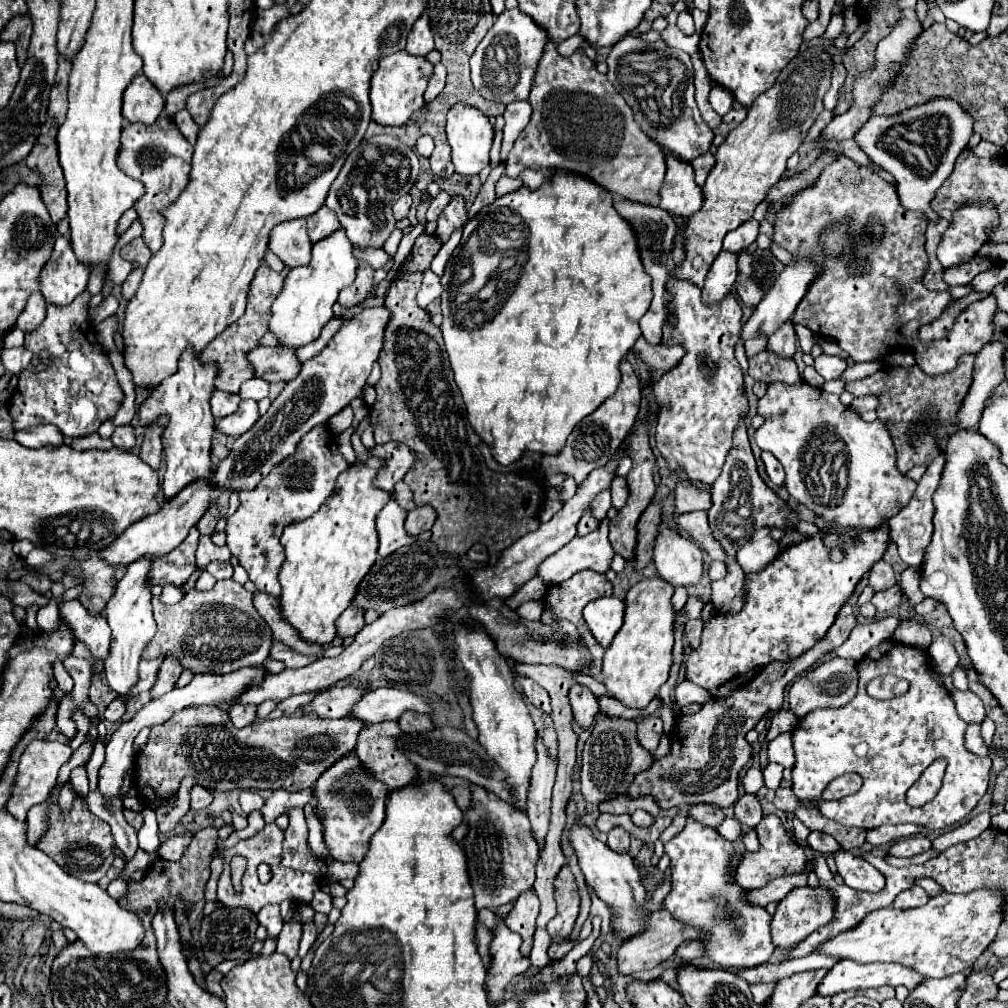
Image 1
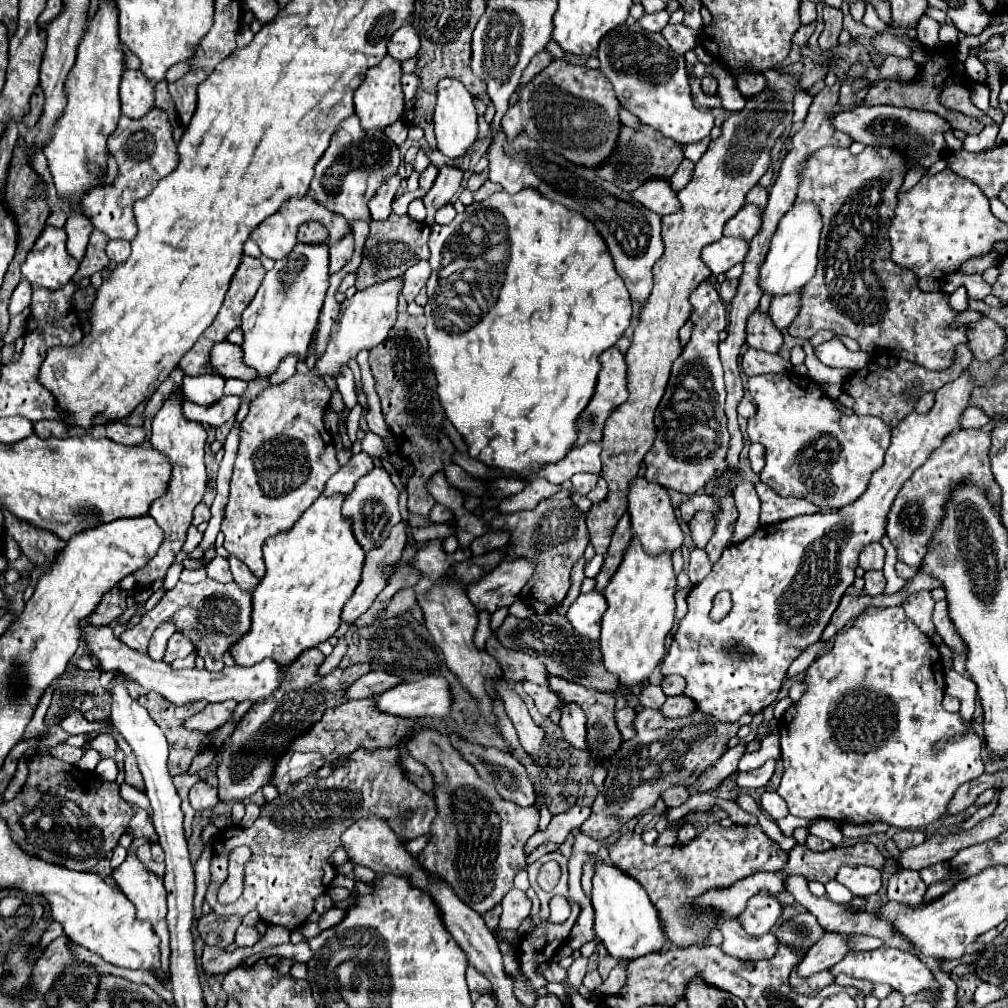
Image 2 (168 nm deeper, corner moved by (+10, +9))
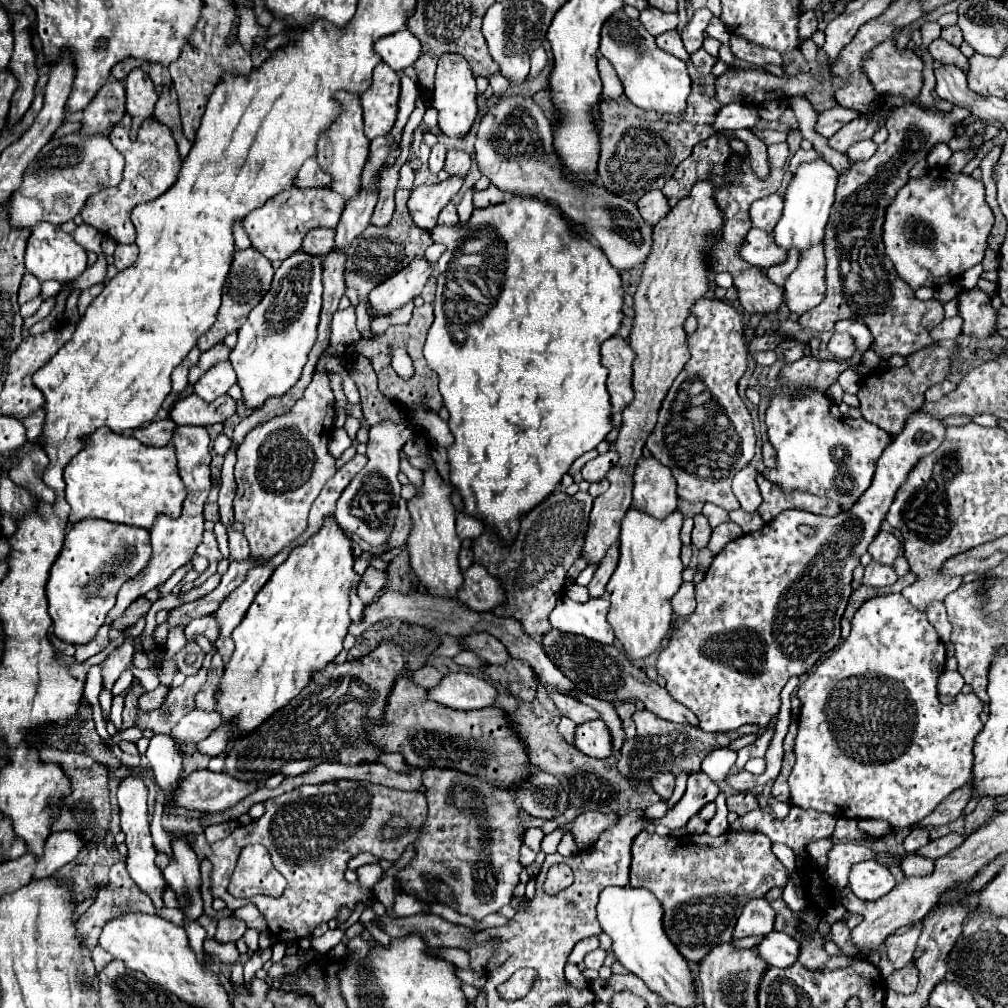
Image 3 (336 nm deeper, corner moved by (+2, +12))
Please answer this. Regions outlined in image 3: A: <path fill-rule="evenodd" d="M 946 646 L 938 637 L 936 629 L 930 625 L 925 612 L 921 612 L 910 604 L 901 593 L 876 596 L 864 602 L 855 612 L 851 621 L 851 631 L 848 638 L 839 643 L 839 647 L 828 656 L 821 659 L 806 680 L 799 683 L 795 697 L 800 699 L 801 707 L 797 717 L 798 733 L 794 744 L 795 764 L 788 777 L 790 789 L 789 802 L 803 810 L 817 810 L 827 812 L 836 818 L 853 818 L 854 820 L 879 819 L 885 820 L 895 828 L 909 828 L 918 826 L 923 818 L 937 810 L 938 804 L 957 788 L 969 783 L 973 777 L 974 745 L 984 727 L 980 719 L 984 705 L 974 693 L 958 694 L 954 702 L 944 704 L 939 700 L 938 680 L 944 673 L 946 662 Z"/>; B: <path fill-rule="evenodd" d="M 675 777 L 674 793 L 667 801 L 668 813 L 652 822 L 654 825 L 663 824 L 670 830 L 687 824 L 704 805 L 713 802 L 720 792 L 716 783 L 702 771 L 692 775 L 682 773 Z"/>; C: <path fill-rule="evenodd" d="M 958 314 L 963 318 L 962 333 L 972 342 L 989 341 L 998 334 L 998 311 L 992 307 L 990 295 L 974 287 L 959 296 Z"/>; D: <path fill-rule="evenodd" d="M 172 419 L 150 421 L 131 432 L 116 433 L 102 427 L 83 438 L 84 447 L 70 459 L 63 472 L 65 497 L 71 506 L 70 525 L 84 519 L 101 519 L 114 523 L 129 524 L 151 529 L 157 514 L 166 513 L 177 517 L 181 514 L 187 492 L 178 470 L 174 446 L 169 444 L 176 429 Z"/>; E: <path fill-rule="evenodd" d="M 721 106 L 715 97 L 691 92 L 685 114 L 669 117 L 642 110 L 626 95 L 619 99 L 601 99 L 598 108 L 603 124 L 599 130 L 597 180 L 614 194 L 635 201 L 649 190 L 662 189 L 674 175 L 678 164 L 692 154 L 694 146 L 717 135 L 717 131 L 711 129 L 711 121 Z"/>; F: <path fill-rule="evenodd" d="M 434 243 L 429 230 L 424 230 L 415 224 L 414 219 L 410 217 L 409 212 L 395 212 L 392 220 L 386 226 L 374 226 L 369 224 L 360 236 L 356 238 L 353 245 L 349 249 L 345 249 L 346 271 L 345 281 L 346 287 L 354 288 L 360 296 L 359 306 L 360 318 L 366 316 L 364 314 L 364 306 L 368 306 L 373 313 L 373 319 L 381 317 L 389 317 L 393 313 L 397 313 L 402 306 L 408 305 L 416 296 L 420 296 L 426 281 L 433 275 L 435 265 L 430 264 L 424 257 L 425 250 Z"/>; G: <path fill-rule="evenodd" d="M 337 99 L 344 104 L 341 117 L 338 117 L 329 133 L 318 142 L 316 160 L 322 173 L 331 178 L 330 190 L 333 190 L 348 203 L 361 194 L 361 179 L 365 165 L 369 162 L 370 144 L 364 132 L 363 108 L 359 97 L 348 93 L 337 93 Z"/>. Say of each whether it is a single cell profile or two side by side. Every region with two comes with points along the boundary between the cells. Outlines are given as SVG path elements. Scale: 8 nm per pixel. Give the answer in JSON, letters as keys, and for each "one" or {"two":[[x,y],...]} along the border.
{"A":"one","B":{"two":[[689,775],[681,798],[668,809]]},"C":"one","D":{"two":[[130,432],[146,445],[162,446],[168,443]]},"E":"one","F":{"two":[[423,257],[416,257],[378,283],[367,294],[366,302],[368,305]]},"G":"one"}

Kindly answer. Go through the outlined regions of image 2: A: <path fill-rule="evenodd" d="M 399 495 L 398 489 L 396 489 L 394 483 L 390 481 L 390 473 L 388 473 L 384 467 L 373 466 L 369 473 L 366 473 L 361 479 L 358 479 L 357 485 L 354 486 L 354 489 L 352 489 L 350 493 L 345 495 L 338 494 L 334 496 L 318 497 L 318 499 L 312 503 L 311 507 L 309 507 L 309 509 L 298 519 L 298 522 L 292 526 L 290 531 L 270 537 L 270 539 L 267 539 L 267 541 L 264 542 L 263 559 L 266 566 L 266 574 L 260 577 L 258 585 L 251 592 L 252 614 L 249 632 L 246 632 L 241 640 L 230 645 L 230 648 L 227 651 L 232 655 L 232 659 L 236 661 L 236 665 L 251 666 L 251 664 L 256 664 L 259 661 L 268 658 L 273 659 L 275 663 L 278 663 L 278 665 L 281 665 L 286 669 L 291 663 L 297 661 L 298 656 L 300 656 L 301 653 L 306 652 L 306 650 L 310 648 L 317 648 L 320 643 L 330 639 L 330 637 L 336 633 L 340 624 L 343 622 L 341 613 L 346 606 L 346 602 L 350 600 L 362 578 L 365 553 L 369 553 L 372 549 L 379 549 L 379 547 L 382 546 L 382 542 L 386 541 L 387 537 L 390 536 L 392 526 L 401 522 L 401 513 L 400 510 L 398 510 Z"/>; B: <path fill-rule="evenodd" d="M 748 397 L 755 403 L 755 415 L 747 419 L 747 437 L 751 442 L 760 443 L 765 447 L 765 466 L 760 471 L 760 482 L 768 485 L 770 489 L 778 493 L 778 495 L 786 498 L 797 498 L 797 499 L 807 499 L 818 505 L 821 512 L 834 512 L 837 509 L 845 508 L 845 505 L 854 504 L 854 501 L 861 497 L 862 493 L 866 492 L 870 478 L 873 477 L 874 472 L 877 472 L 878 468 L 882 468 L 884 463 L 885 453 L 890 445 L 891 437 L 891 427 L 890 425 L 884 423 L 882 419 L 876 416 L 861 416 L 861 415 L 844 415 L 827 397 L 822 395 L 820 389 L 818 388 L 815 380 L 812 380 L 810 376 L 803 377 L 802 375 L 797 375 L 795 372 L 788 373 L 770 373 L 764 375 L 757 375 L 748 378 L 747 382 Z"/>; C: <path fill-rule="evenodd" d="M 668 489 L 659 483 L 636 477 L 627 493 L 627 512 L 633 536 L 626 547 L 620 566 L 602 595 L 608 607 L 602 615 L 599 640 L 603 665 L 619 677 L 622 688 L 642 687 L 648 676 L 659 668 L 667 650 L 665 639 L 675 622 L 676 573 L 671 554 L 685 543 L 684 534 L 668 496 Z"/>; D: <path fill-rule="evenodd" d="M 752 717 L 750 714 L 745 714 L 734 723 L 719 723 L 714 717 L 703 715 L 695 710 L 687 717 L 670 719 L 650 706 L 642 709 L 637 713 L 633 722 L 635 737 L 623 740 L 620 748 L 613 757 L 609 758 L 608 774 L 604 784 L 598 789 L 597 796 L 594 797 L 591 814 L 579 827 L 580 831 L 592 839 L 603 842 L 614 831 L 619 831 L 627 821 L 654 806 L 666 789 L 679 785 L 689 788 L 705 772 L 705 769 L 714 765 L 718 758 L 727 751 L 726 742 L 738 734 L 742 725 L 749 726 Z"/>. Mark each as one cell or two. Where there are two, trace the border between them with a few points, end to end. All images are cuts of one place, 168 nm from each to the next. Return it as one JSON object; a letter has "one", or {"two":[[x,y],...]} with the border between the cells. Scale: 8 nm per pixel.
{"A":{"two":[[344,495],[340,512],[351,522],[353,537],[365,552]]},"B":"one","C":{"two":[[633,534],[636,535],[641,546],[649,553],[658,554],[667,551],[670,554]]},"D":"one"}

